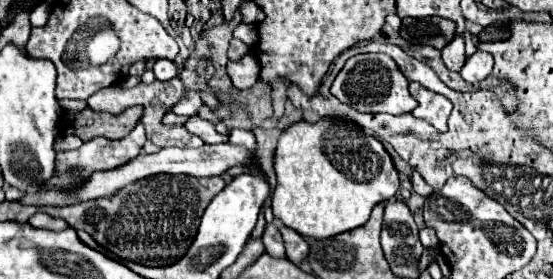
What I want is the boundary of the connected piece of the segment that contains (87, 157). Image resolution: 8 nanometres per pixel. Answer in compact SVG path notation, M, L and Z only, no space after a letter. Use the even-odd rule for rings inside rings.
M138 124L126 138L122 140L108 140L108 138L92 138L90 142L84 142L78 150L66 150L66 152L58 152L56 156L56 168L58 168L58 174L52 176L48 182L46 182L46 188L72 188L76 184L82 182L82 178L90 176L94 170L112 170L112 168L118 168L122 164L126 164L128 160L136 158L142 150L146 142L146 132L144 132L144 126Z

